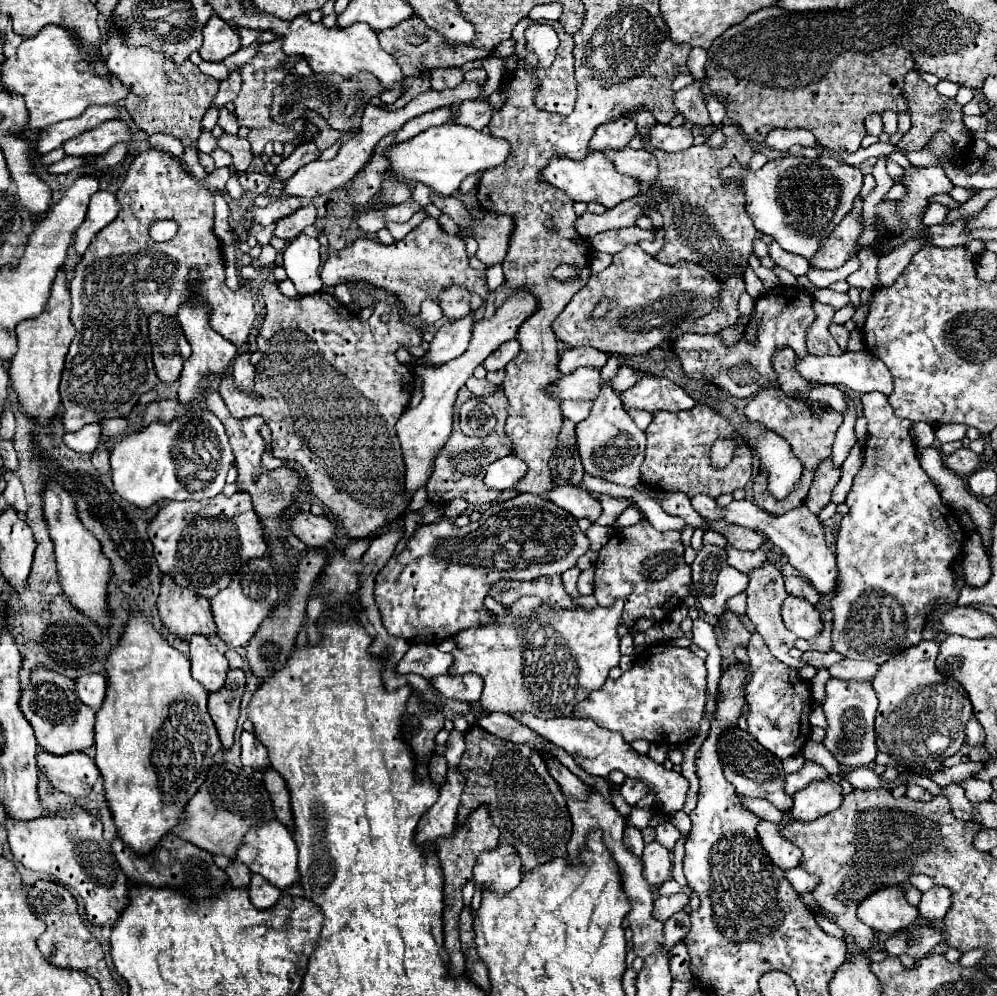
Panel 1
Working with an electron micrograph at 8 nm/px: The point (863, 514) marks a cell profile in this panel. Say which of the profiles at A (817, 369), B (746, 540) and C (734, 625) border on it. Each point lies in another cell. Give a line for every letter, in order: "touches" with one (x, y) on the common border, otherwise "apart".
A: touches (875, 391)
B: apart
C: apart

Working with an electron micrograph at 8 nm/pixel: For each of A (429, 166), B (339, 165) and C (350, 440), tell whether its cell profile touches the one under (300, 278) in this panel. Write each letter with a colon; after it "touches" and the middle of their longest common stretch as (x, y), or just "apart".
A: apart
B: apart
C: touches (310, 294)

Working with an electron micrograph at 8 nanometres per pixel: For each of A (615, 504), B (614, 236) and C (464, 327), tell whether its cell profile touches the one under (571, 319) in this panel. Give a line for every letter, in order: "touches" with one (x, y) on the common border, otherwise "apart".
A: apart
B: touches (625, 247)
C: apart

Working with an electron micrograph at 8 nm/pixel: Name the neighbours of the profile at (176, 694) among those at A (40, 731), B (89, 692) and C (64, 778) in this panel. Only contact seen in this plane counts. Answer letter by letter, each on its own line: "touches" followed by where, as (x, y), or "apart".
A: touches (93, 727)
B: touches (106, 691)
C: touches (96, 765)

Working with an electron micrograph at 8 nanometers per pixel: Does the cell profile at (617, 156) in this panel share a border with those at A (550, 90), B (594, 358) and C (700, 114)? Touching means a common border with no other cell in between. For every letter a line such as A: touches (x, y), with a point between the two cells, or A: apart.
A: apart
B: apart
C: apart

